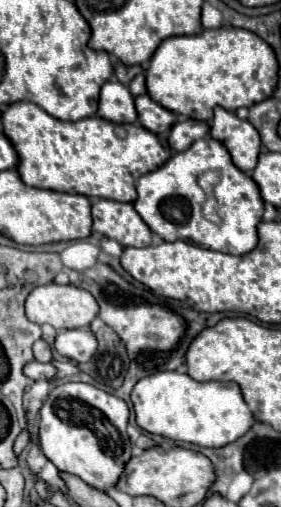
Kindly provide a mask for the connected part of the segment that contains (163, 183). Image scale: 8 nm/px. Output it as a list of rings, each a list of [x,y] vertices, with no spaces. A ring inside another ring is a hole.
[[[211,136],[193,142],[183,152],[175,152],[163,166],[137,178],[135,188],[137,200],[133,202],[133,206],[137,214],[143,218],[151,232],[155,232],[167,242],[191,240],[201,248],[237,256],[247,254],[257,246],[257,224],[261,222],[263,216],[263,200],[259,188],[245,172],[241,172],[231,162],[227,148],[219,140],[213,140]],[[207,170],[215,170],[221,174],[221,182],[213,190],[219,204],[217,206],[217,214],[221,218],[219,224],[205,220],[201,214],[205,194],[199,188],[197,178]]]

